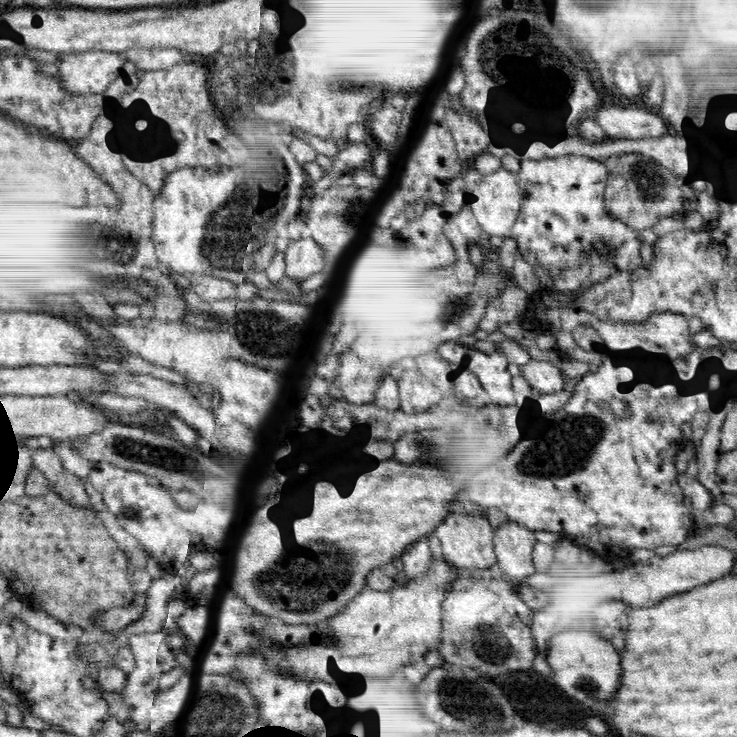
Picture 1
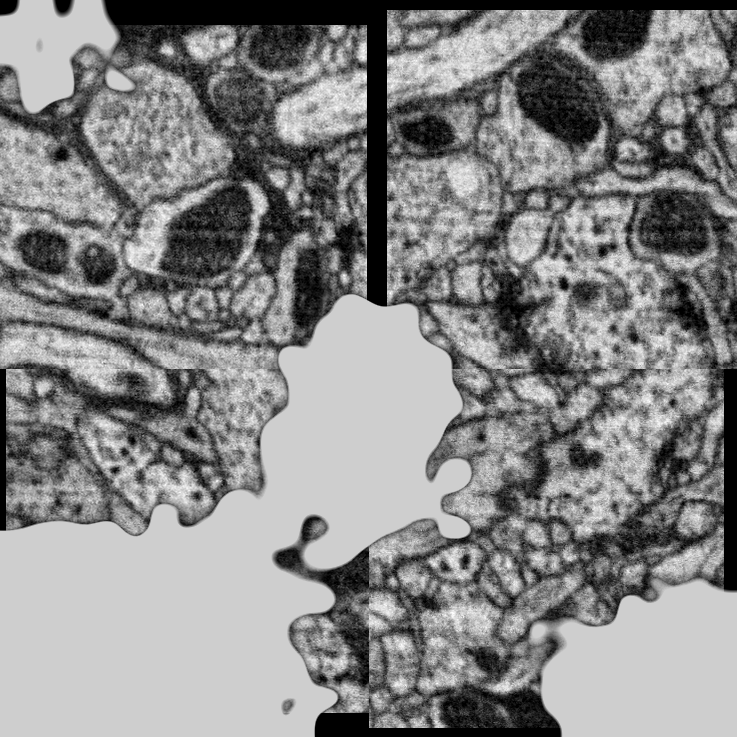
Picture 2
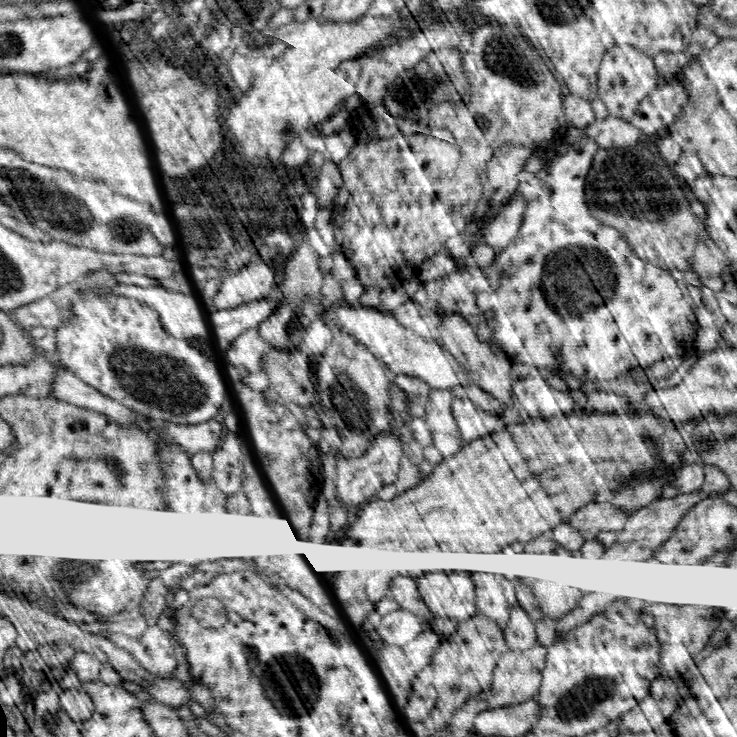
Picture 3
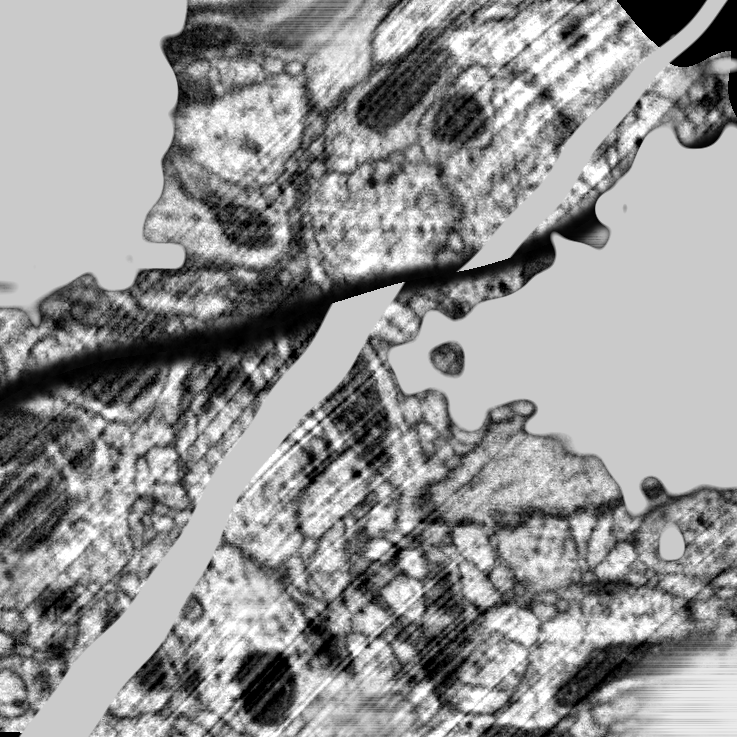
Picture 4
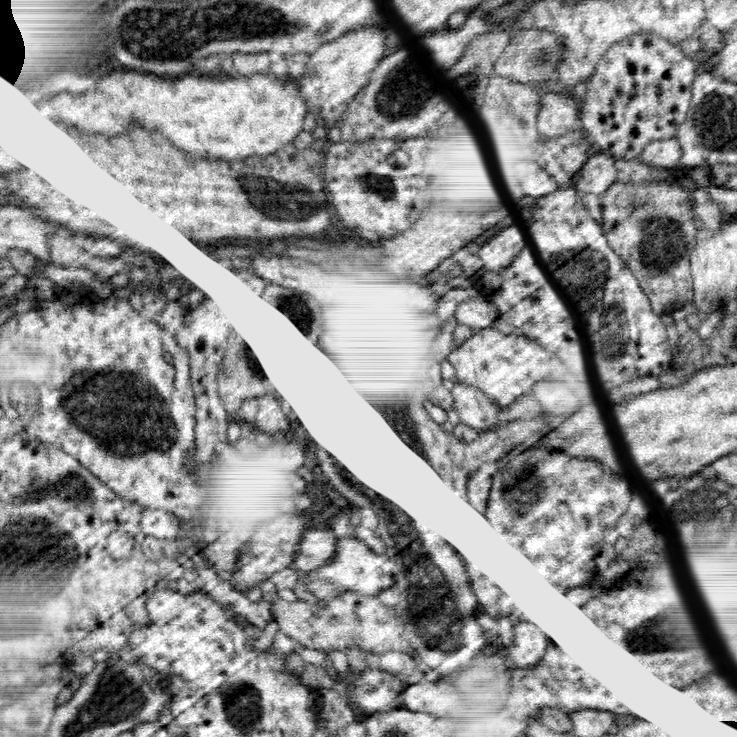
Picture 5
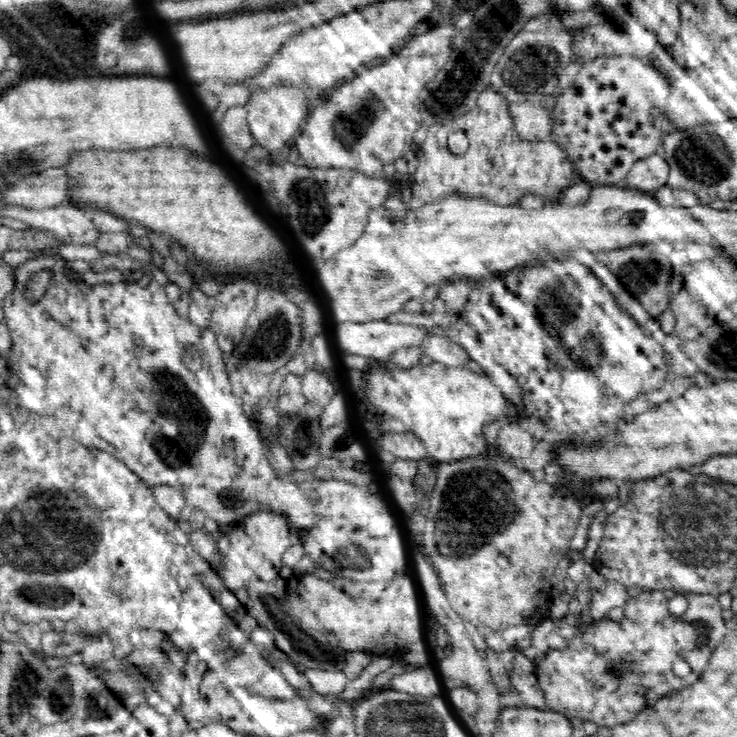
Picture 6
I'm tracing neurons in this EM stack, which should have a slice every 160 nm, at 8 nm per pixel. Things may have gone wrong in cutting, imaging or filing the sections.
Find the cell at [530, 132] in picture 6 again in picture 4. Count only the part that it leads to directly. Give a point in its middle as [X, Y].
[594, 169]

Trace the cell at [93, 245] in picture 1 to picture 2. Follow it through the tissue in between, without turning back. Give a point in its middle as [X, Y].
[83, 263]

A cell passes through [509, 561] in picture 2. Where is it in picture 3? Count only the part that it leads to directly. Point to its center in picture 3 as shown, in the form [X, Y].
[520, 636]

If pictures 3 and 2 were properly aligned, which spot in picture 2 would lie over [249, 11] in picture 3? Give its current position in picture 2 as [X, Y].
[272, 60]

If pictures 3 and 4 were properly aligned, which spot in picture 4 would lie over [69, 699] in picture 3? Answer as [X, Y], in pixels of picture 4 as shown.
[28, 664]

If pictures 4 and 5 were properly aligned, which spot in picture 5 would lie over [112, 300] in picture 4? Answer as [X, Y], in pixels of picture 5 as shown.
[105, 284]

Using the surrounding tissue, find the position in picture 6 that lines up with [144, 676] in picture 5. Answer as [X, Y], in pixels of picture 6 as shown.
[172, 648]

